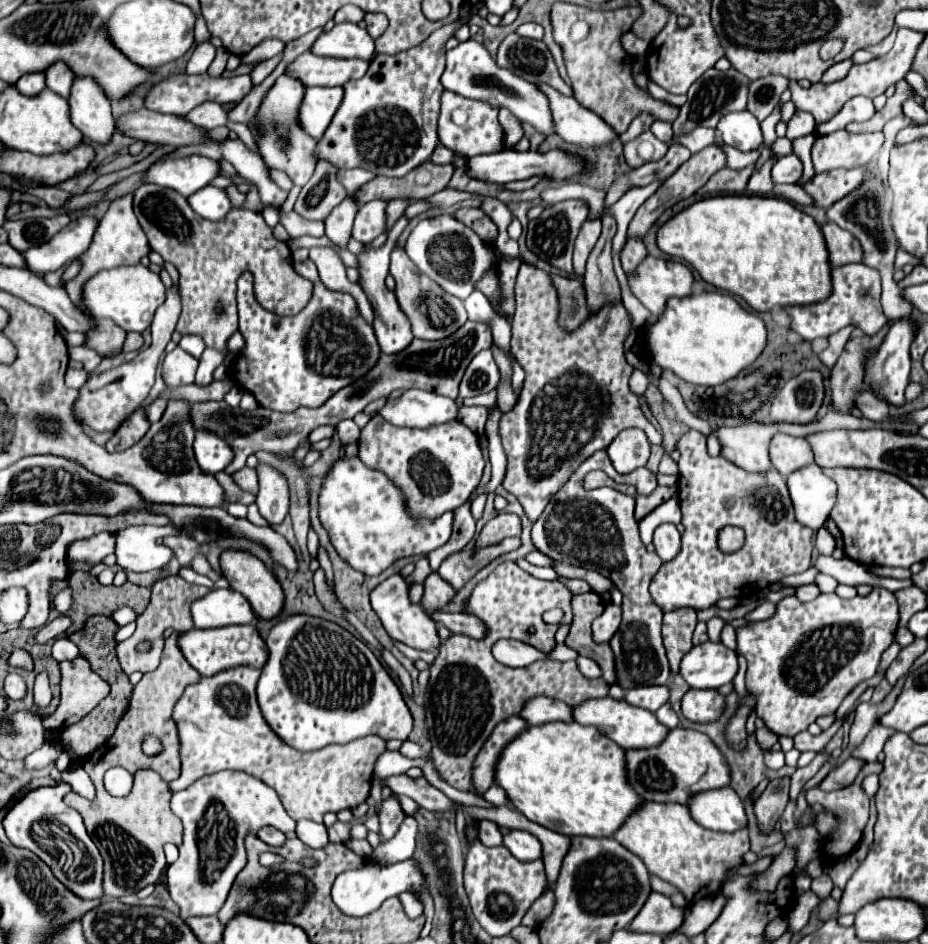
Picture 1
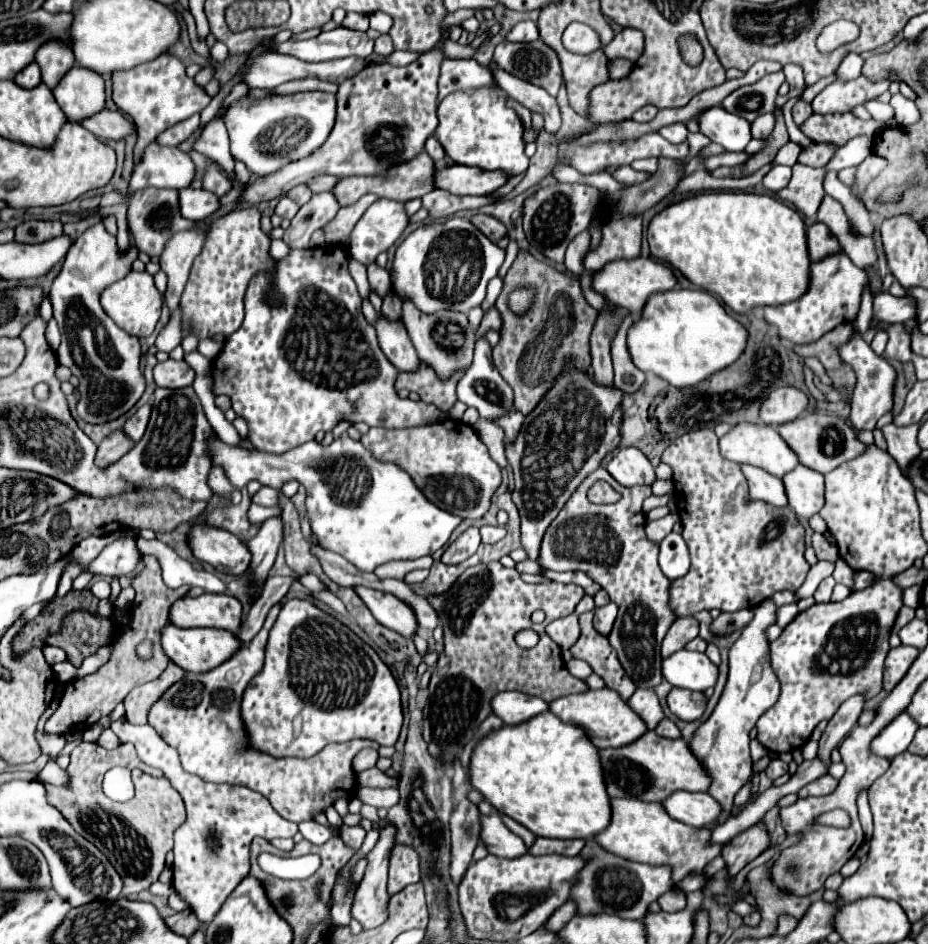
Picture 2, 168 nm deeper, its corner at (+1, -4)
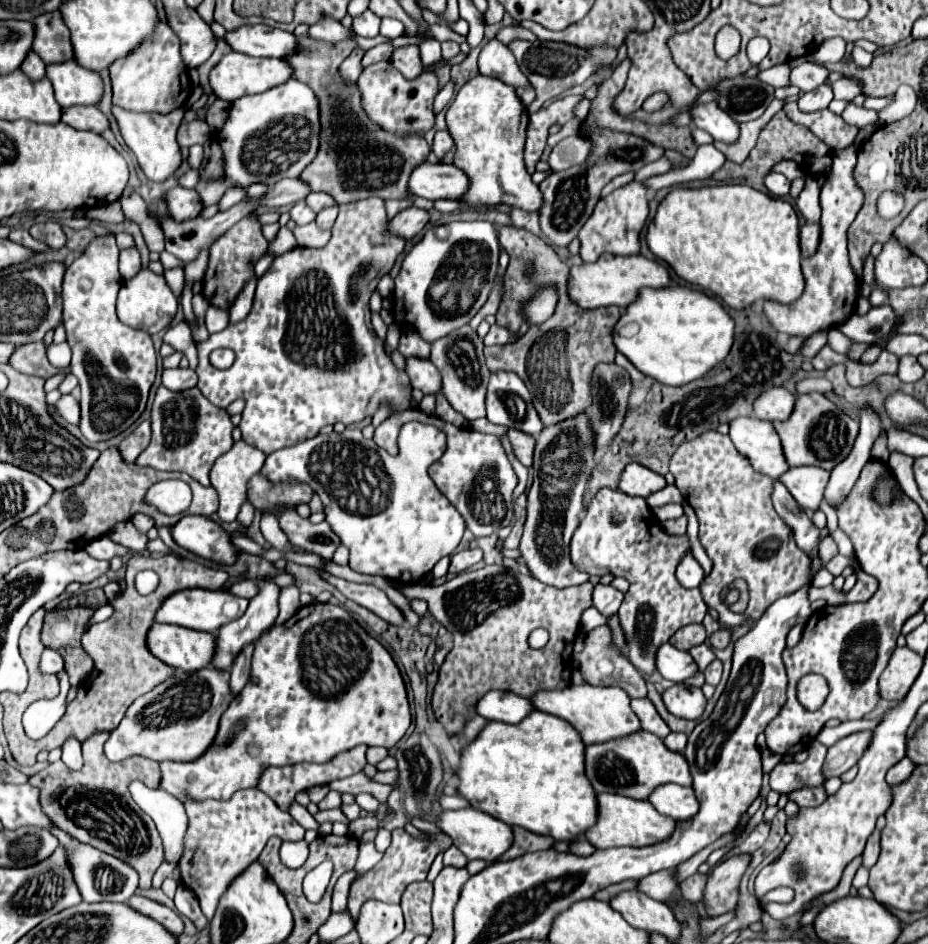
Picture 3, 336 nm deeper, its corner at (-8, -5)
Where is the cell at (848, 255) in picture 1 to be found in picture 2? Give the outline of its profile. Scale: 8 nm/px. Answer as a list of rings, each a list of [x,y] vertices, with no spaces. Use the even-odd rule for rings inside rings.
[[[815,222],[807,228],[807,250],[809,250],[809,260],[817,262],[833,252],[839,252],[841,246],[825,224]]]

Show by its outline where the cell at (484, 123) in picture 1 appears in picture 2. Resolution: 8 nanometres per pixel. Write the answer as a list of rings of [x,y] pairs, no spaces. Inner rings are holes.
[[[501,88],[457,90],[441,100],[437,108],[439,126],[435,138],[455,164],[477,166],[481,170],[501,170],[507,176],[517,176],[527,170],[529,158],[523,152],[523,124],[515,110],[507,108],[505,100],[507,92]]]

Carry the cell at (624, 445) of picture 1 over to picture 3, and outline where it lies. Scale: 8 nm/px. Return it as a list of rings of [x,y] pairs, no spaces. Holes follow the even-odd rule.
[[[636,461],[626,465],[626,469],[620,475],[620,483],[618,483],[620,491],[626,491],[628,495],[642,495],[642,497],[648,497],[662,487],[666,487],[666,479],[660,473]]]

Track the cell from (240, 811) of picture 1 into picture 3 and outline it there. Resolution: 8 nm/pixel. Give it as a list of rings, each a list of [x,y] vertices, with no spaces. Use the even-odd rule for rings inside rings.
[[[256,787],[236,791],[230,801],[206,799],[204,803],[194,803],[194,799],[186,799],[184,809],[188,813],[188,831],[184,837],[184,853],[178,863],[180,877],[182,883],[194,891],[208,919],[214,917],[218,899],[226,893],[228,883],[258,859],[272,835],[282,841],[300,841],[304,837],[304,827],[294,823],[294,817]]]

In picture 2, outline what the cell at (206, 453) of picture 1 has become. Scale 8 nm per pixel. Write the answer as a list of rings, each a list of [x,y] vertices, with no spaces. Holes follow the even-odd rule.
[[[341,434],[329,446],[311,440],[283,454],[241,450],[213,436],[209,438],[209,452],[213,454],[213,462],[225,466],[229,480],[237,488],[247,486],[251,480],[275,490],[289,480],[305,486],[309,494],[307,514],[319,546],[341,554],[363,572],[373,572],[391,560],[415,560],[435,554],[449,542],[461,522],[459,516],[429,502],[401,466],[377,460],[361,442],[351,440],[347,434]]]

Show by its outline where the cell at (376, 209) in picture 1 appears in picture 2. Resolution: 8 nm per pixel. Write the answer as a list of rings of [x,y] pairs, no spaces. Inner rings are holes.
[[[377,200],[367,208],[349,236],[347,246],[351,256],[363,266],[369,266],[381,252],[397,242],[407,224],[409,216],[401,202]]]

